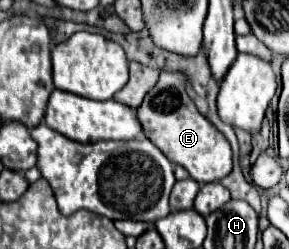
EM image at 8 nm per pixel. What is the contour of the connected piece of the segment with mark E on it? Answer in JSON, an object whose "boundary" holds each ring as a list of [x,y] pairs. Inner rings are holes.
{"boundary":[[[161,72],[155,88],[145,96],[135,116],[143,128],[143,136],[149,138],[171,162],[183,166],[199,184],[219,182],[231,172],[231,146],[227,138],[199,114],[187,92],[185,76],[179,72]]]}

